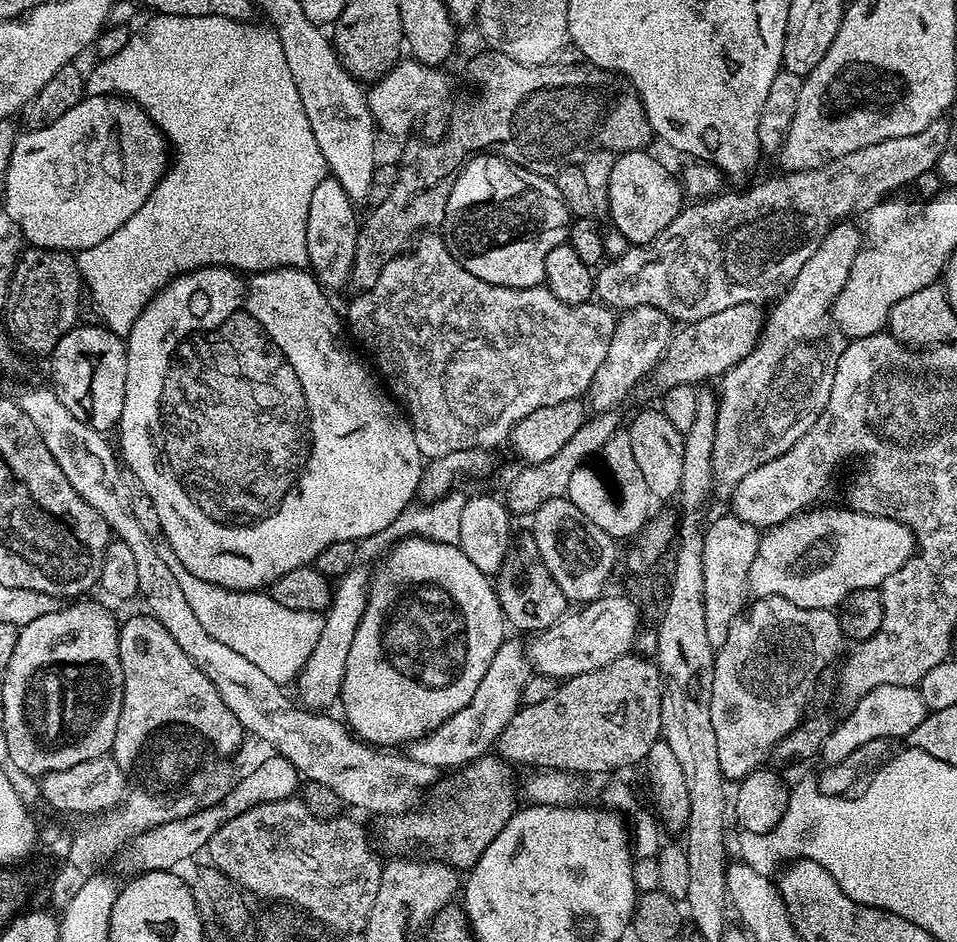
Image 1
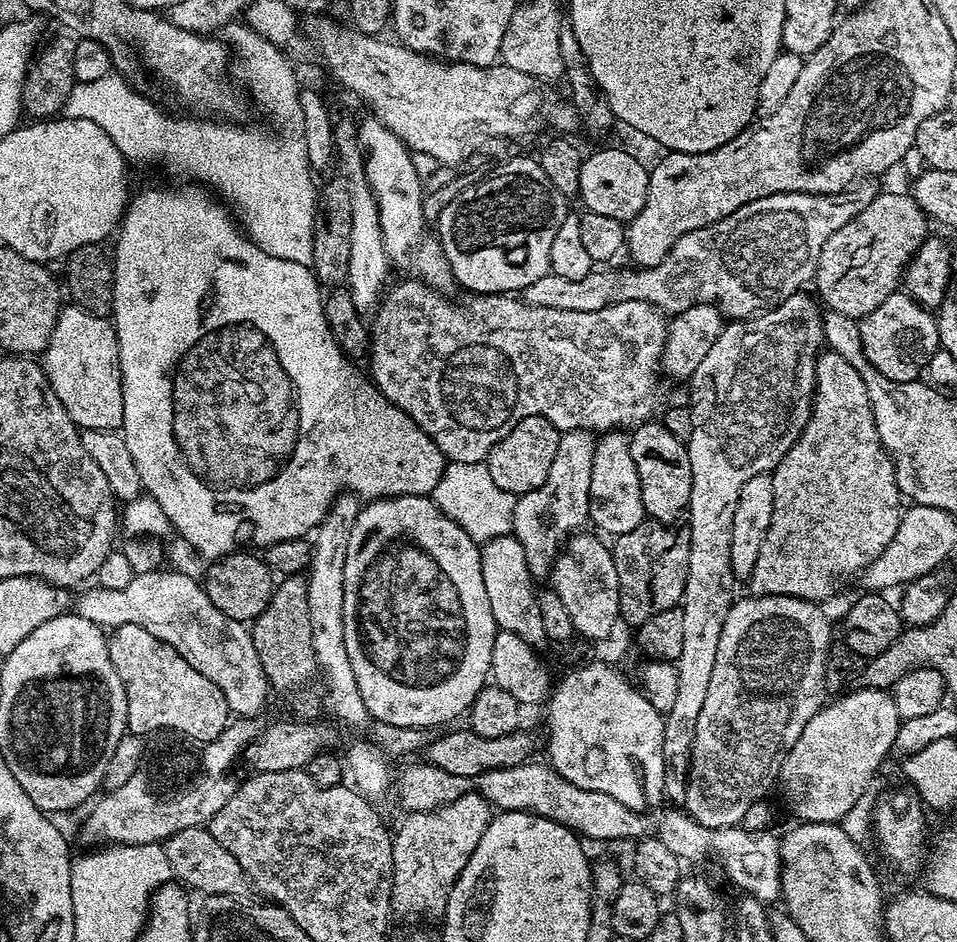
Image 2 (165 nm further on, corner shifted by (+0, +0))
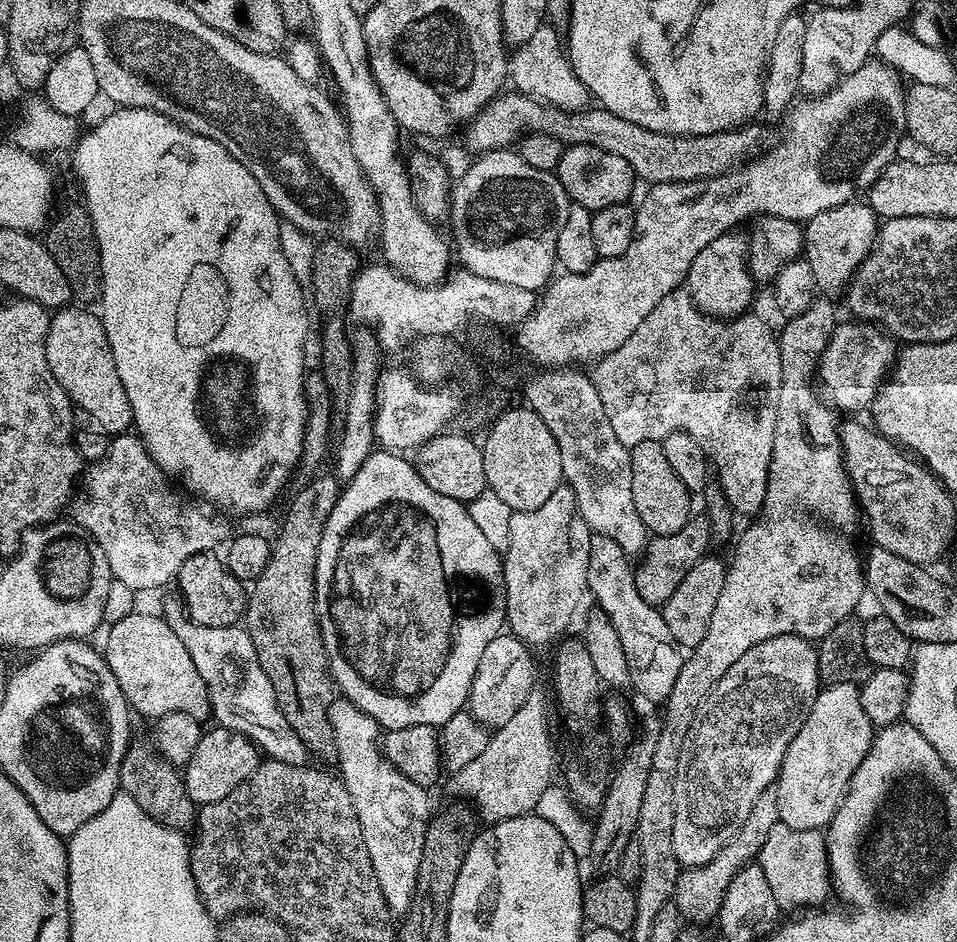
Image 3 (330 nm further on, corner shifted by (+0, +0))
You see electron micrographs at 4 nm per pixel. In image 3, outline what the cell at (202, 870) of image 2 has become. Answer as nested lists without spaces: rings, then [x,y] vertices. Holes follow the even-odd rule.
[[[133,739],[128,745],[120,767],[120,787],[150,818],[162,822],[167,828],[188,830],[195,825],[198,815],[198,805],[190,798],[184,785],[184,777],[159,750],[151,739]]]

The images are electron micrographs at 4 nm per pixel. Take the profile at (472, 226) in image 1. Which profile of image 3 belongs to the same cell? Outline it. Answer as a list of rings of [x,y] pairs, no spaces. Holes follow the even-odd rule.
[[[497,150],[477,155],[470,170],[455,181],[452,189],[450,225],[455,255],[456,252],[460,255],[459,263],[463,267],[474,274],[482,274],[482,278],[494,278],[494,282],[511,282],[513,286],[526,286],[526,290],[531,292],[543,289],[553,279],[558,268],[558,233],[562,231],[562,226],[566,226],[569,203],[566,190],[555,171],[544,172],[528,166],[519,151]]]

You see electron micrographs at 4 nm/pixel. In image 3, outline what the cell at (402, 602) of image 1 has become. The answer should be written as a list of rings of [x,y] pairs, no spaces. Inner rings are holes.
[[[392,450],[373,451],[372,455],[366,458],[366,462],[362,462],[358,474],[354,474],[352,479],[341,487],[340,496],[336,500],[334,510],[330,510],[330,514],[326,518],[326,526],[322,530],[322,538],[318,542],[318,558],[316,559],[316,617],[318,618],[318,626],[322,634],[322,642],[326,646],[328,669],[332,672],[335,687],[343,699],[354,702],[354,706],[358,706],[358,710],[370,714],[370,718],[374,718],[381,729],[384,730],[401,728],[402,726],[422,726],[423,724],[439,726],[445,724],[450,718],[454,718],[454,714],[461,712],[468,702],[472,679],[478,670],[478,658],[482,658],[482,650],[486,650],[486,646],[490,646],[490,642],[494,642],[494,638],[505,631],[506,617],[508,615],[506,610],[506,590],[504,589],[504,565],[501,553],[496,552],[494,546],[490,546],[490,541],[484,537],[482,530],[478,530],[478,525],[475,524],[474,518],[470,518],[467,507],[461,501],[454,498],[446,498],[442,494],[438,494],[438,490],[426,486],[426,482],[422,482],[422,478],[418,474],[415,463],[411,459],[403,460],[400,456],[403,455],[397,454]]]

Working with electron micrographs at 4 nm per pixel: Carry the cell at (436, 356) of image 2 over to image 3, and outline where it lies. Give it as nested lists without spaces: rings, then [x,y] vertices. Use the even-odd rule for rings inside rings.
[[[677,290],[666,294],[666,298],[662,298],[662,302],[658,302],[658,306],[654,306],[654,310],[650,310],[650,314],[646,314],[646,318],[642,318],[642,326],[638,326],[638,330],[634,330],[634,334],[630,334],[630,338],[626,338],[626,342],[622,342],[622,346],[618,346],[618,350],[614,350],[595,361],[590,368],[592,381],[598,390],[598,398],[602,398],[602,407],[606,410],[606,418],[610,418],[610,426],[614,426],[614,435],[618,437],[618,442],[622,442],[631,450],[634,446],[638,446],[638,442],[662,441],[666,438],[666,434],[671,432],[690,434],[690,438],[694,438],[694,442],[698,442],[698,446],[702,446],[702,450],[708,455],[715,475],[716,472],[720,475],[718,488],[724,493],[724,499],[727,500],[729,508],[737,513],[749,512],[749,514],[759,512],[766,498],[768,471],[770,470],[770,458],[774,446],[774,426],[776,425],[775,403],[782,382],[782,358],[780,357],[780,342],[777,333],[774,328],[772,332],[771,326],[762,317],[752,315],[745,314],[731,318],[708,316],[692,301],[690,293],[686,290]],[[751,392],[760,392],[764,401],[761,404],[748,406],[748,395]]]

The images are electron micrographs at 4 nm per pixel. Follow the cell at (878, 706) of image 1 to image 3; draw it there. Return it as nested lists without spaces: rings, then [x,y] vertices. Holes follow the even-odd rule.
[[[829,684],[821,687],[806,722],[802,722],[802,730],[794,734],[794,742],[790,742],[782,758],[780,772],[776,775],[779,823],[794,830],[827,829],[828,823],[832,821],[842,802],[844,791],[848,788],[854,770],[870,750],[873,735],[874,725],[870,722],[870,718],[866,718],[866,710],[862,710],[860,690],[857,685]]]

